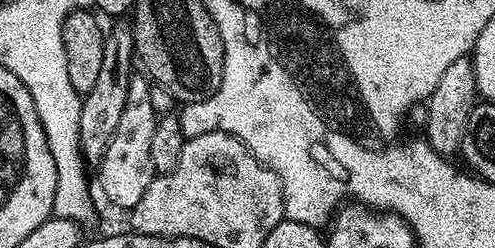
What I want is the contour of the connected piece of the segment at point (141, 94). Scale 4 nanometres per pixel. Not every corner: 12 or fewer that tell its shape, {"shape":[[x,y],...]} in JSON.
{"shape":[[133,73],[118,132],[98,164],[124,212],[157,175],[149,79]]}

